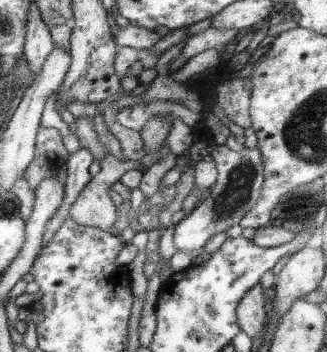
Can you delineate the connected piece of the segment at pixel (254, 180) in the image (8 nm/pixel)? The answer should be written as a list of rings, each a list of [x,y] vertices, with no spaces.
[[[215,144],[209,155],[216,162],[217,180],[195,210],[175,224],[174,246],[183,252],[204,248],[211,236],[225,232],[233,224],[240,224],[261,198],[262,184],[265,182],[265,164],[257,147],[233,151],[225,144]]]

